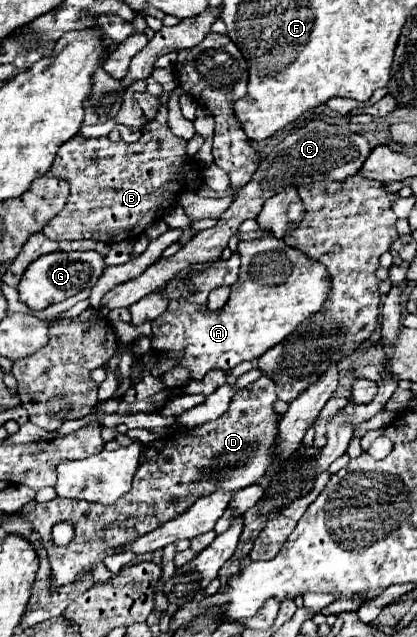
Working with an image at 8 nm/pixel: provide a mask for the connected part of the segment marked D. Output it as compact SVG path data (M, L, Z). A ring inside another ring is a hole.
M262 375L258 381L234 395L228 411L220 419L170 435L162 453L148 449L146 455L140 457L132 489L112 507L62 497L56 497L50 503L38 503L38 507L28 513L28 519L40 533L48 551L52 587L72 583L80 573L92 569L94 563L104 561L104 557L112 555L112 551L124 543L134 541L136 537L182 515L196 499L212 495L212 491L218 489L238 491L262 479L272 461L270 451L278 435L274 401L274 383ZM62 521L74 525L74 539L66 547L54 545L52 541L52 527Z

